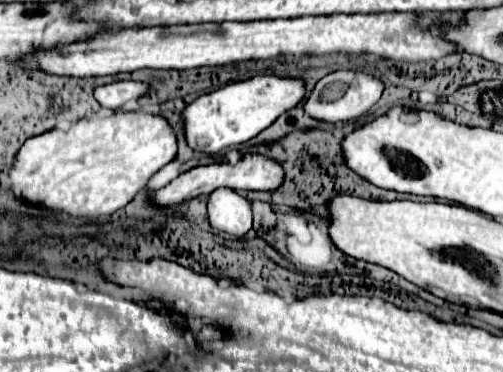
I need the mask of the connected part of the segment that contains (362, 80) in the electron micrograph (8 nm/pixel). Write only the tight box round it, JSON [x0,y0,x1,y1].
[304,69,384,123]

